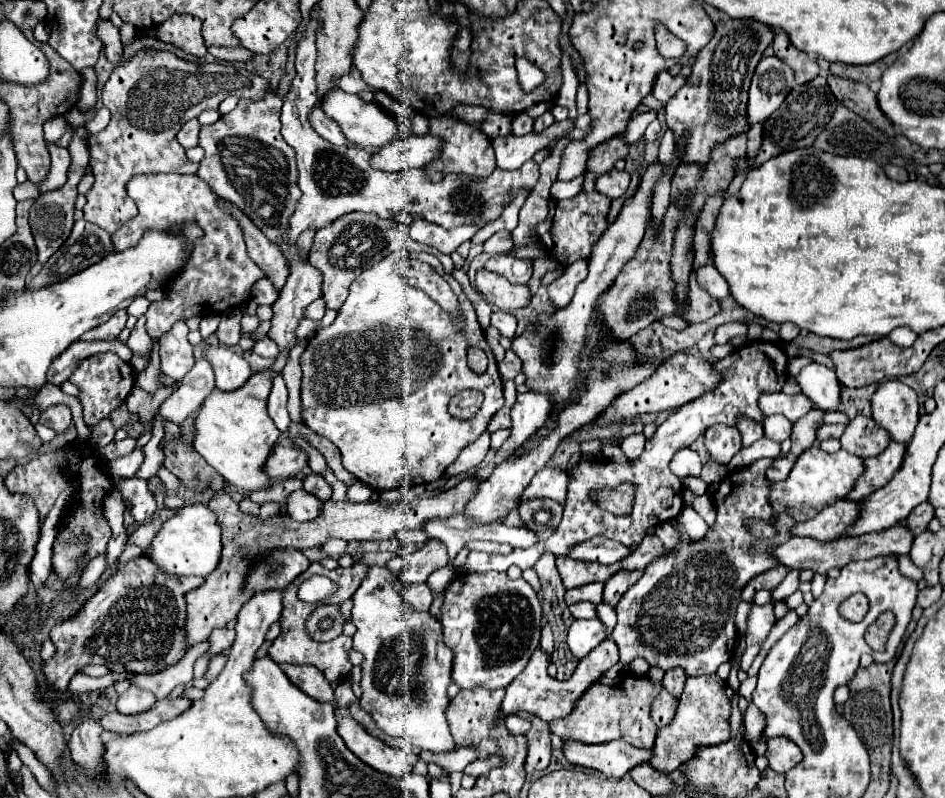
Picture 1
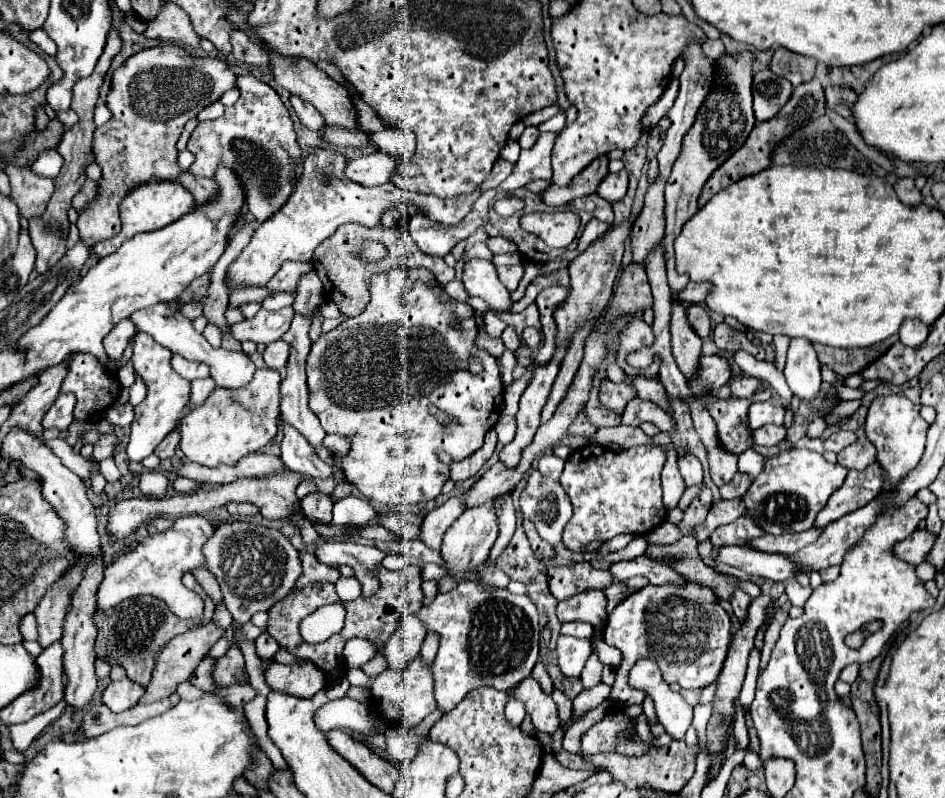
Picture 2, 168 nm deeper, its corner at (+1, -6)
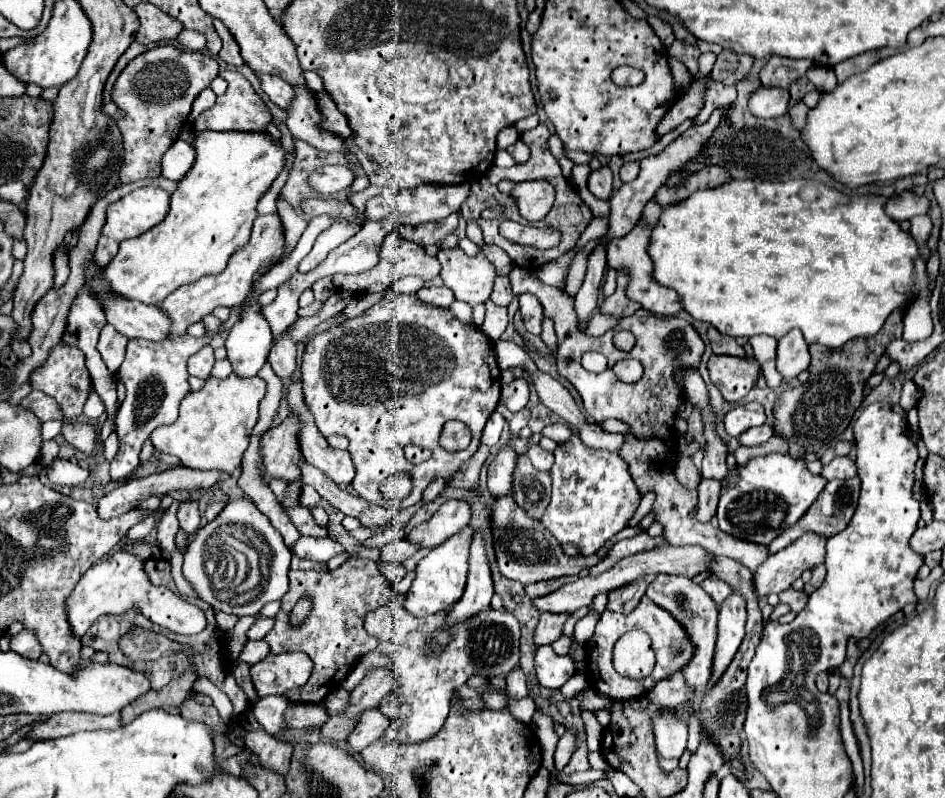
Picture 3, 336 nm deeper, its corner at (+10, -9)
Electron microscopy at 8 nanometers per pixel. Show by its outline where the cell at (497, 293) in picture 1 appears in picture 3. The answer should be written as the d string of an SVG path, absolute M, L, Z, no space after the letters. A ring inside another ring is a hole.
M461 248L439 250L437 260L441 262L441 278L447 288L453 290L455 298L471 306L483 304L493 292L495 266L483 256L467 256Z

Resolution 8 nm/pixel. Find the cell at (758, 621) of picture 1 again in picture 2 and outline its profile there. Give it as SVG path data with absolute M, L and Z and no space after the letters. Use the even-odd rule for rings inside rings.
M736 589L736 591L732 593L732 597L730 597L730 605L732 605L732 609L734 609L734 615L742 621L742 619L746 617L746 609L748 609L748 605L750 605L750 597L748 597L742 589Z

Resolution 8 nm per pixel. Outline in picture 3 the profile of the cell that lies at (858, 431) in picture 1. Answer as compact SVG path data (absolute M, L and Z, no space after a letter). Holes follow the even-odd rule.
M837 456L827 466L823 466L821 476L825 476L827 480L853 478L853 476L857 476L857 466L855 466L855 462L849 456Z

